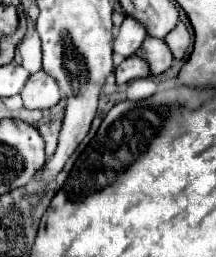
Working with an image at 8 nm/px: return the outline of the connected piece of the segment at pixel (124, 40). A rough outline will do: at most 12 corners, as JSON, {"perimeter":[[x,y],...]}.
{"perimeter":[[127,16],[113,50],[133,56],[147,38],[145,26]]}

